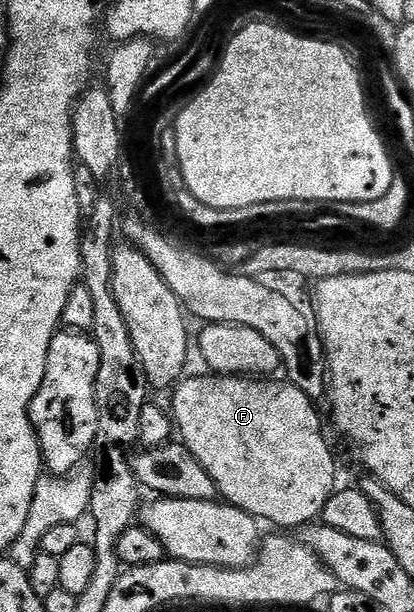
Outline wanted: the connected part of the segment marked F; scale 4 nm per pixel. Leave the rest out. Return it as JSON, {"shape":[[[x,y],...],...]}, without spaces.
{"shape":[[[188,376],[180,381],[170,394],[169,409],[178,440],[191,452],[193,459],[209,471],[209,479],[213,479],[218,496],[260,522],[280,525],[283,531],[295,531],[312,524],[337,488],[335,457],[323,438],[316,402],[286,379],[206,376]]]}

